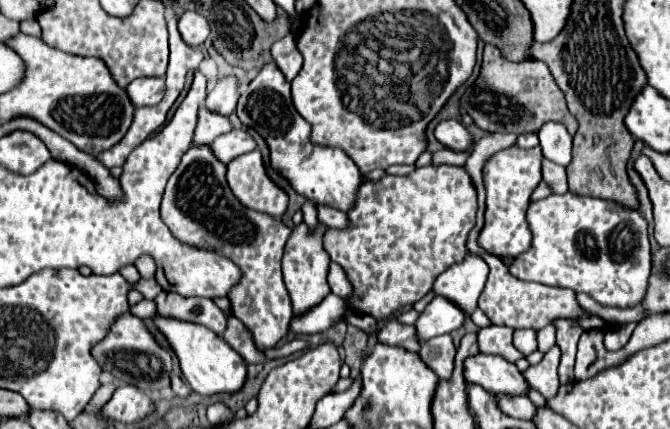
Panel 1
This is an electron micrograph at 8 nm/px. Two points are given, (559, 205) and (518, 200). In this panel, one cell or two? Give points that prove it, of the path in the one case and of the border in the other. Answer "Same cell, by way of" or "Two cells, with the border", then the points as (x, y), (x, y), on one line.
Two cells, with the border (514, 258), (527, 252), (532, 247), (533, 234), (527, 219), (527, 211), (531, 202)

